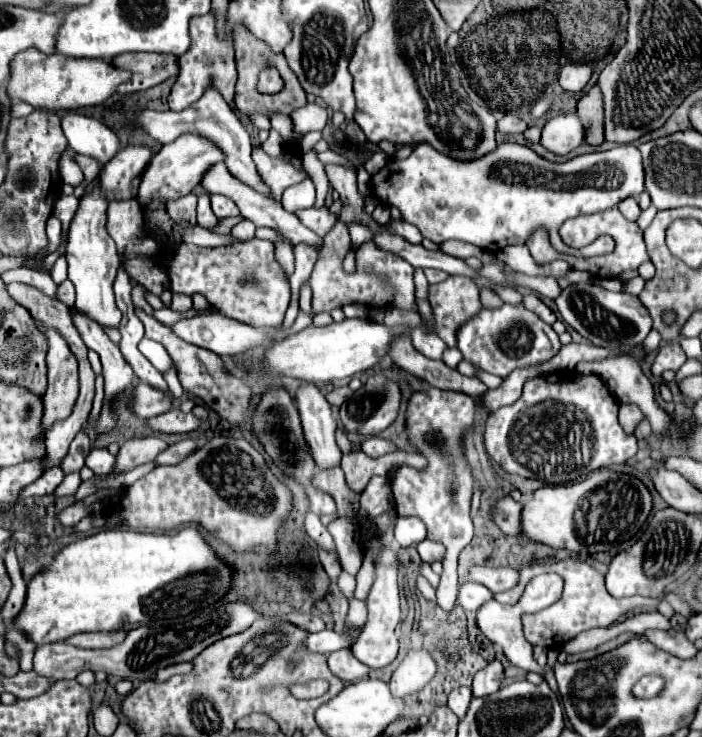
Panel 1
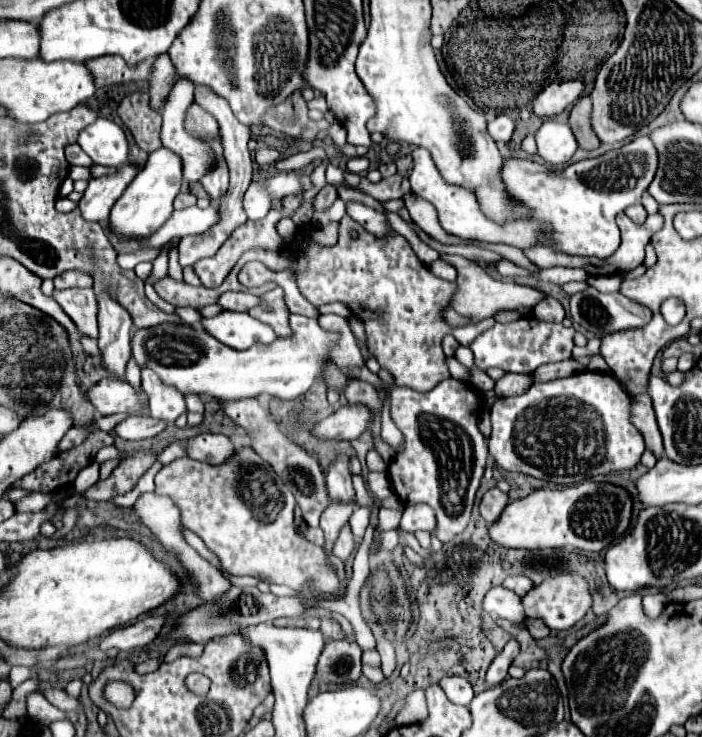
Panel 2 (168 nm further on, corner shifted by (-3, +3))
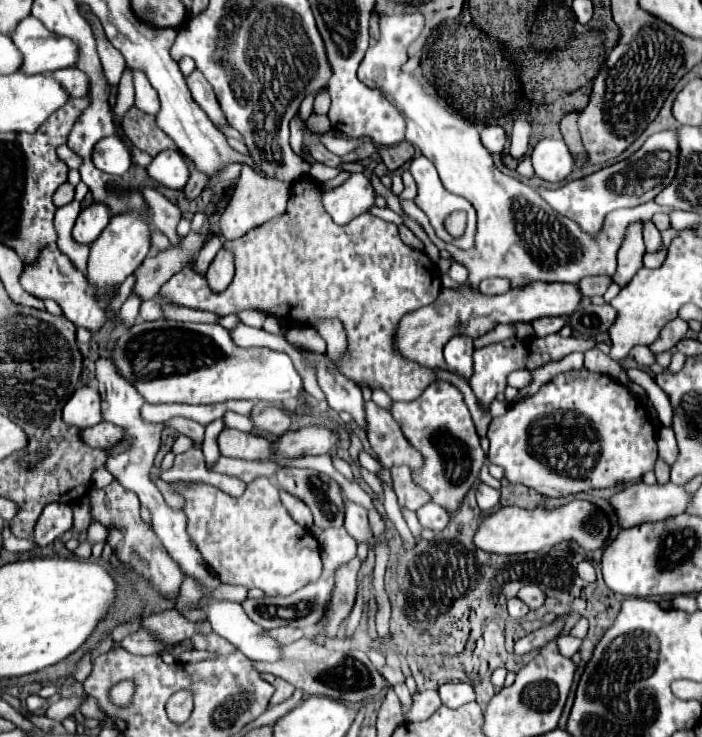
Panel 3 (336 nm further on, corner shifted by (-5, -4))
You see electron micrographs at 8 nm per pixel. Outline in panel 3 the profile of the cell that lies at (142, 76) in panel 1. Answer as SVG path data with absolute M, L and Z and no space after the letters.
M66 67L52 73L64 87L70 91L70 97L88 97L90 93L90 79L78 67Z

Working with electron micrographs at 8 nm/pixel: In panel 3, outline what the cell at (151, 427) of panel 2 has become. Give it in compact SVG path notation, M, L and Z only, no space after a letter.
M104 421L104 423L98 423L94 427L82 429L82 439L86 439L86 443L90 443L90 447L110 449L112 445L124 441L126 433L122 431L122 427L116 427L116 425Z

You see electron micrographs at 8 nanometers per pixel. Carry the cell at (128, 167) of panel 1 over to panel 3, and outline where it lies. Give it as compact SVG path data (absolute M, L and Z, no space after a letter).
M94 201L86 209L82 209L82 213L78 215L74 231L72 231L72 237L78 243L90 245L102 233L102 229L108 225L108 221L110 221L108 205Z

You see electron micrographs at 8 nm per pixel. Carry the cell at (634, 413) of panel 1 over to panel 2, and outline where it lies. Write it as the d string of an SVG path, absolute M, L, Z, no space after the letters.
M648 394L642 396L634 396L632 398L632 422L638 426L638 430L644 434L646 440L646 448L656 456L662 458L664 454L664 446L662 446L662 436L656 424L656 416L654 416L654 408L652 408L652 400Z

